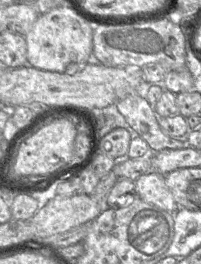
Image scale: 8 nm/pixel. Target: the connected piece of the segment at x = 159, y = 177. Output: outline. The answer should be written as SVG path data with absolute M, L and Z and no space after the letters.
M150 172L135 180L136 197L168 212L176 212L180 207L167 187L165 175Z

